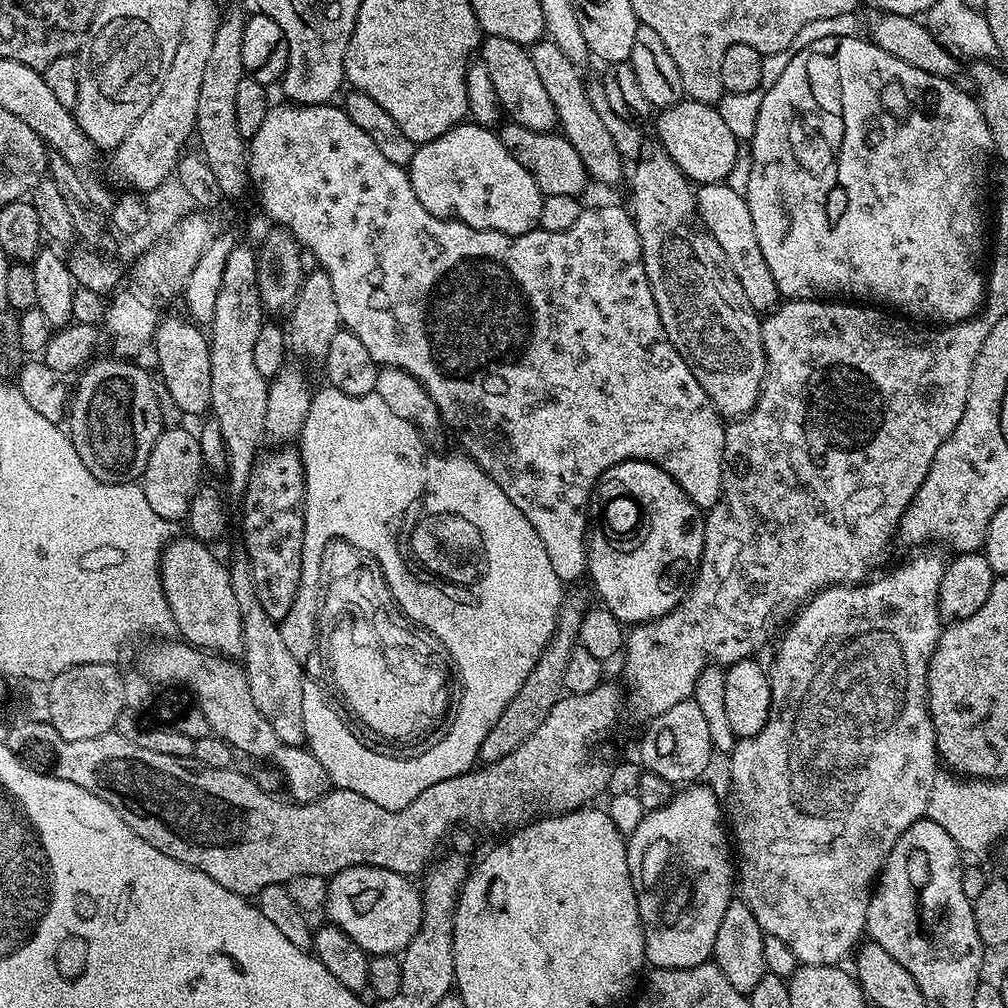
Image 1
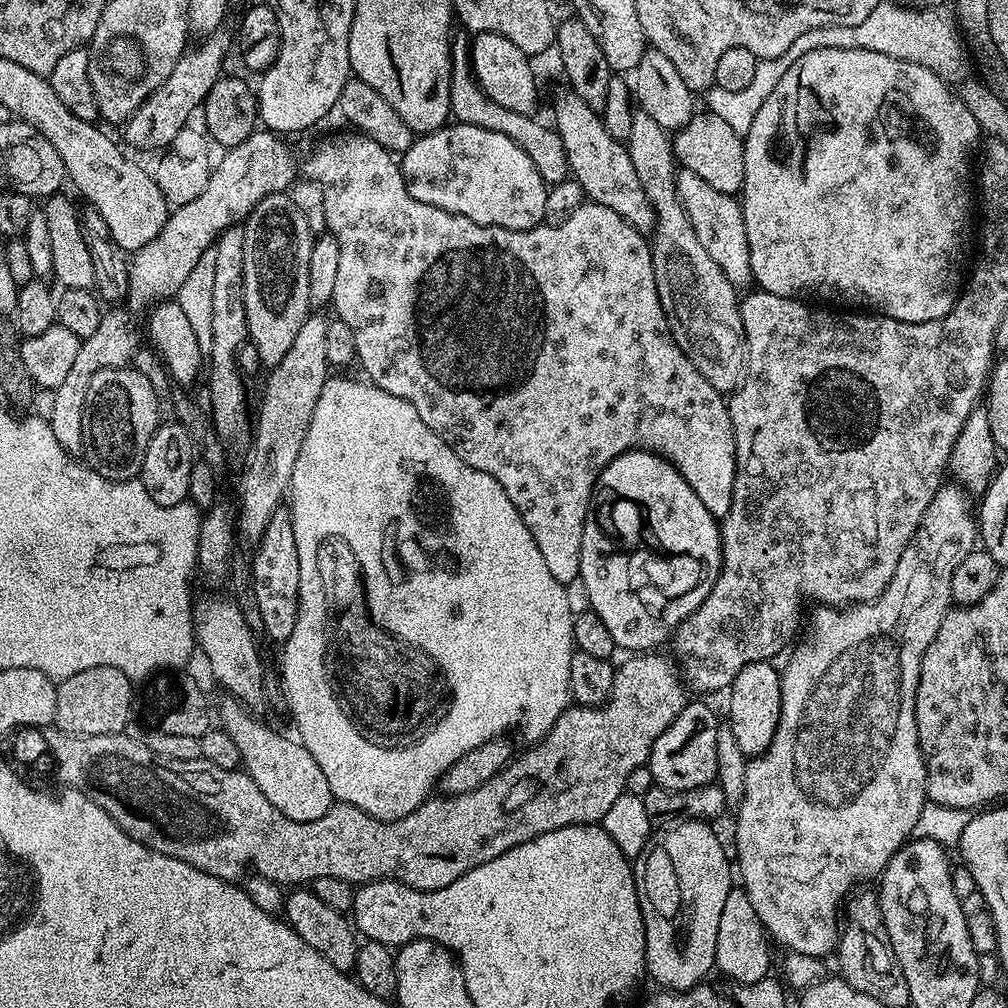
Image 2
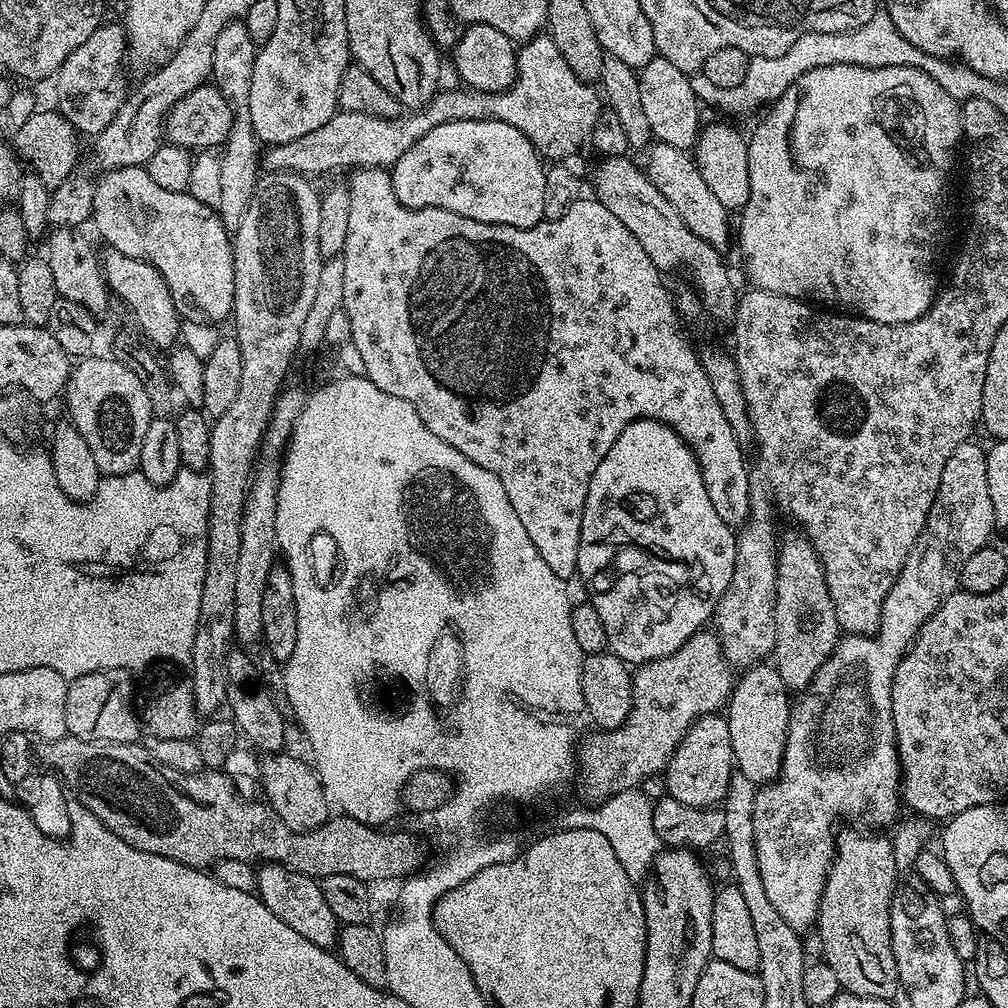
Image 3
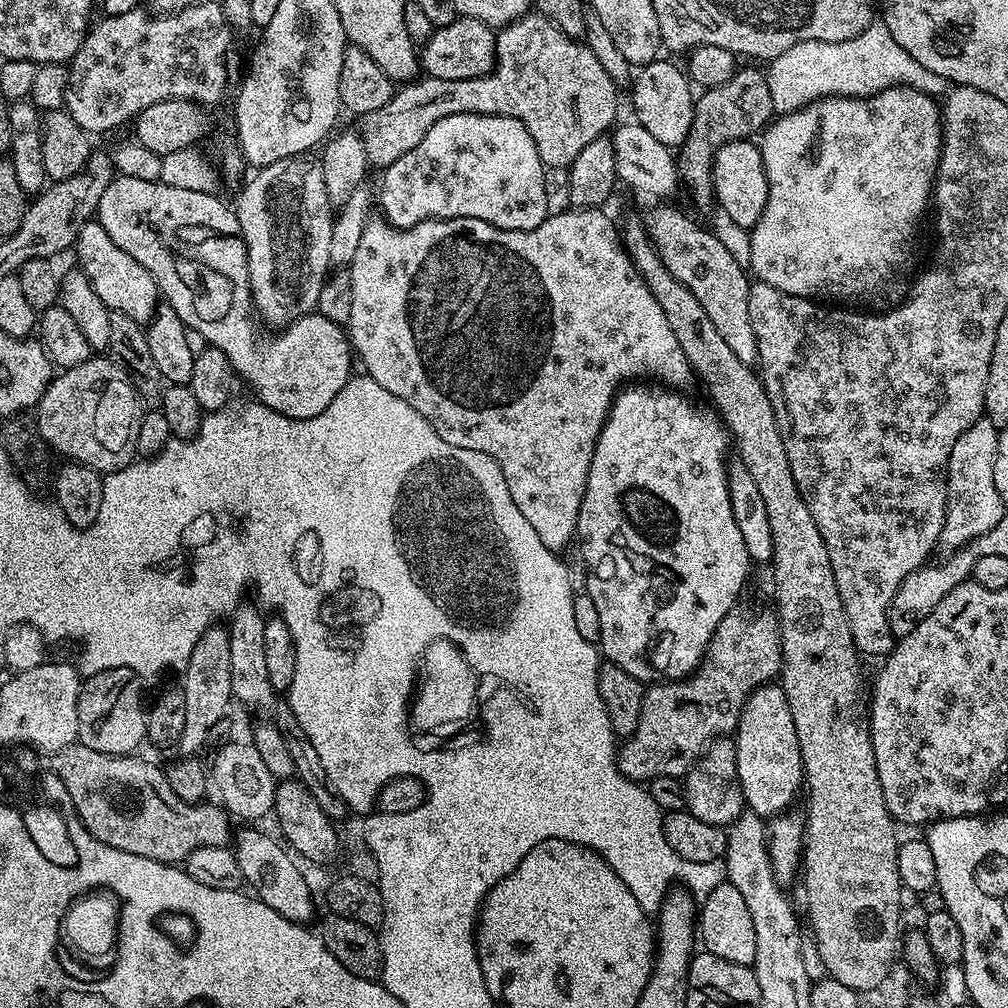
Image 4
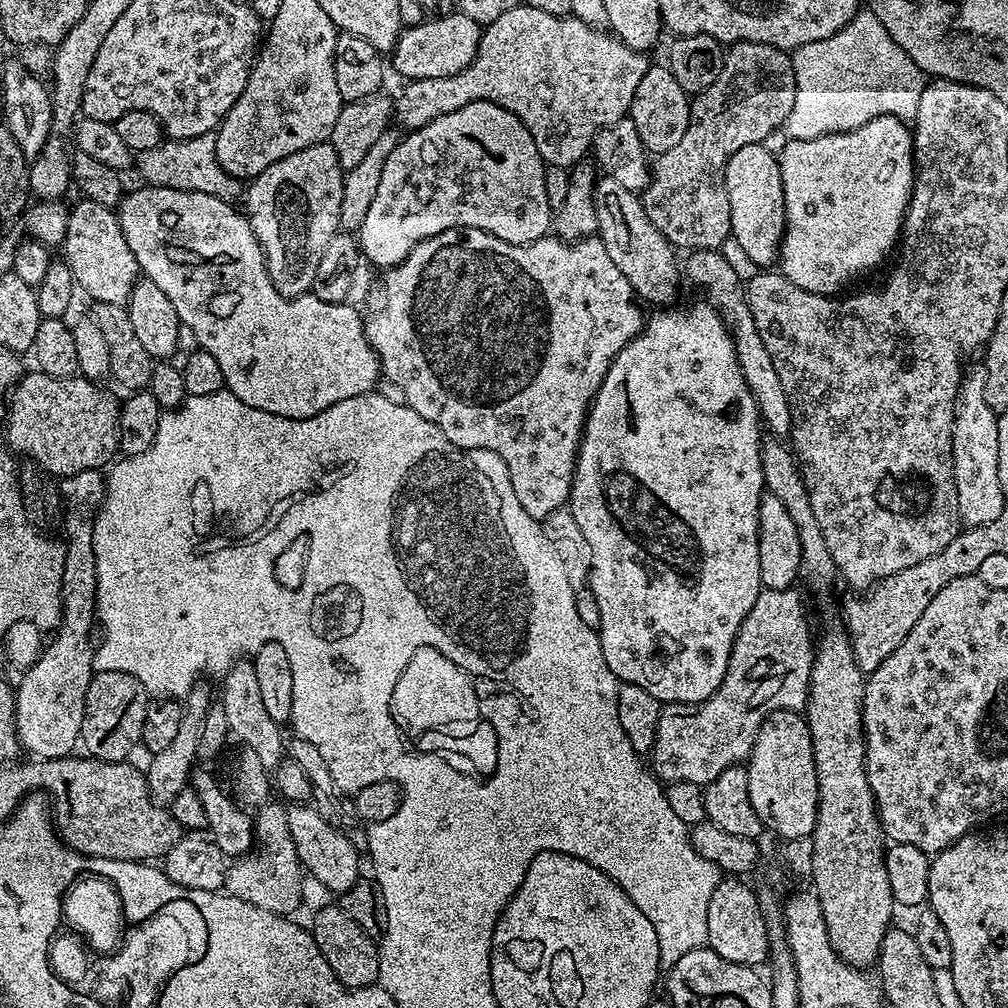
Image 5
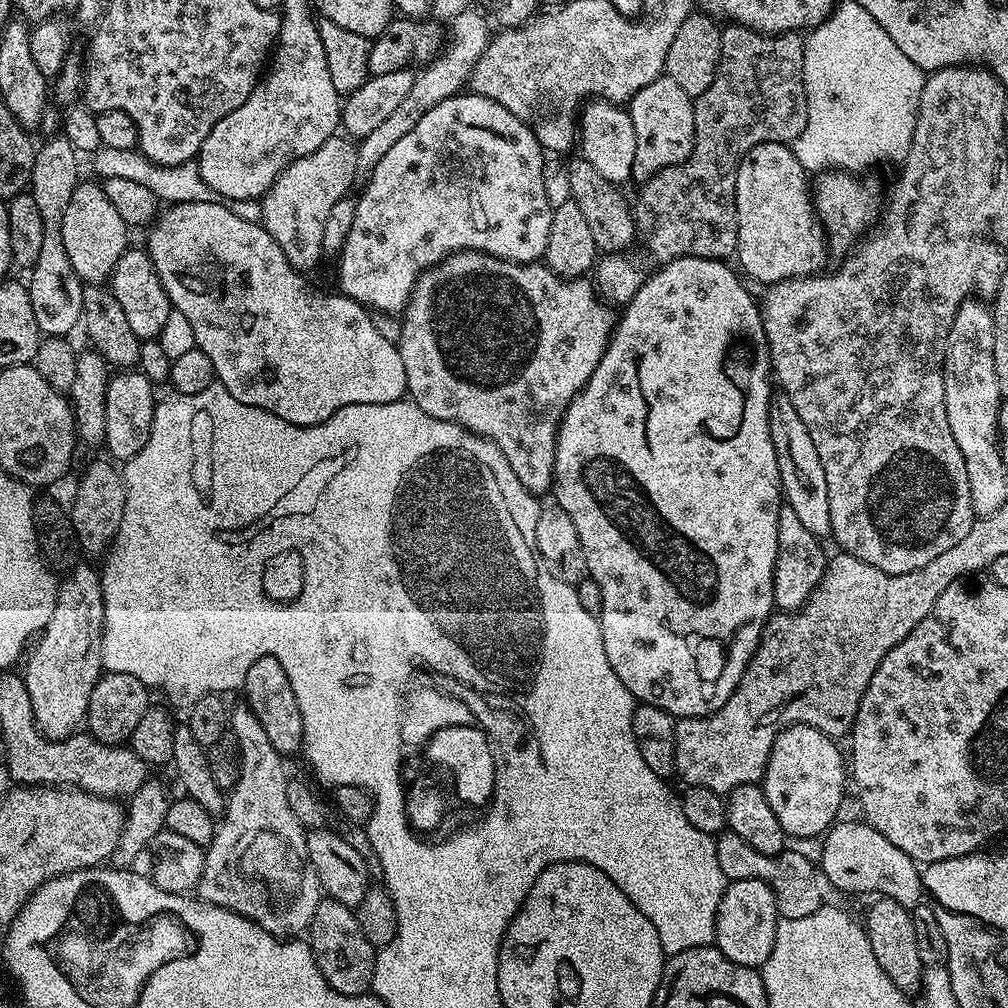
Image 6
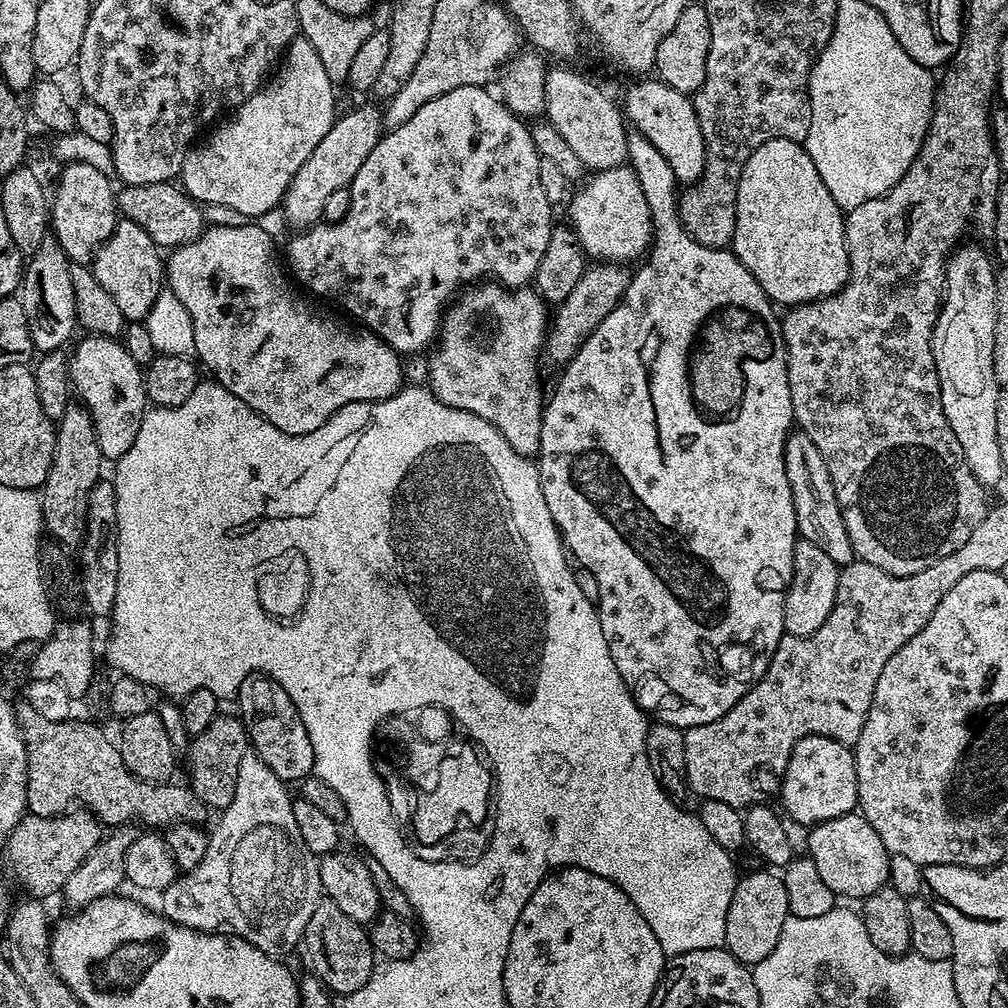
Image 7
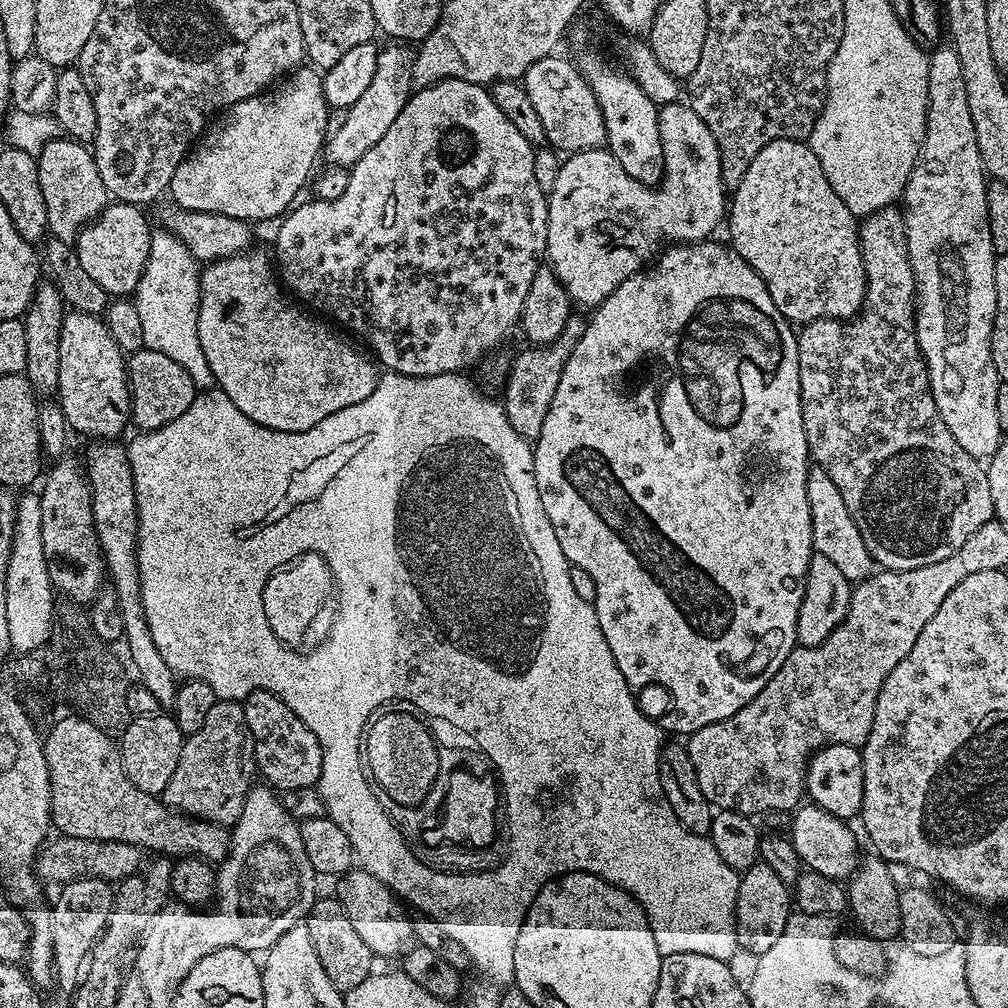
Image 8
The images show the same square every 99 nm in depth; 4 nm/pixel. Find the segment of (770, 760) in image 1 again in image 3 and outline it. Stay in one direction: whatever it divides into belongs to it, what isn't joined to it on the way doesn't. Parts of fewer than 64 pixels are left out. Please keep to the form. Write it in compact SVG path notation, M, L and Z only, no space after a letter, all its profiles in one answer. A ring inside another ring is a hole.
M975 442L958 446L958 450L954 450L954 454L950 454L946 466L942 469L942 482L938 486L938 494L934 498L934 506L930 510L926 526L922 530L922 534L918 538L914 550L910 550L910 558L906 558L906 566L902 566L902 574L898 574L898 578L894 582L890 594L886 594L886 602L882 606L880 629L876 631L875 636L845 635L841 638L836 643L836 649L832 651L830 658L826 658L826 662L822 662L818 674L814 674L814 678L808 683L808 687L797 695L800 696L797 700L795 697L794 703L791 705L792 713L788 719L788 737L786 738L786 746L784 747L780 775L771 784L763 785L757 791L754 798L754 846L756 847L758 874L762 876L762 887L766 890L766 895L770 898L770 903L774 905L774 910L778 910L778 914L782 914L782 919L786 921L786 926L790 926L801 934L807 933L807 928L811 929L815 925L816 917L820 914L822 890L824 889L824 883L828 877L828 871L832 865L832 857L834 855L834 831L832 832L832 827L839 822L840 816L860 816L864 812L864 820L868 823L865 825L880 830L883 829L880 828L883 824L889 824L889 826L895 825L898 817L901 815L899 812L900 808L902 809L902 769L900 766L900 755L896 749L896 731L894 730L894 718L892 717L894 674L898 670L898 662L902 662L902 658L907 654L908 649L911 648L924 623L935 614L938 606L949 594L960 588L960 571L966 562L966 558L970 558L970 554L974 554L974 550L982 550L989 547L991 540L988 539L991 538L992 532L994 533L996 523L994 522L994 505L990 502L990 486L986 486L987 457L987 451L983 447L980 449Z

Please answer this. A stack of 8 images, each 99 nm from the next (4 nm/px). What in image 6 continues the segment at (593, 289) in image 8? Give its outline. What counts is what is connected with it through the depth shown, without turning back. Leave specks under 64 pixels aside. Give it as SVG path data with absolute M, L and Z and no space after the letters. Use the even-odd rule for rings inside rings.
M659 76L650 86L642 86L627 101L626 111L636 131L636 160L632 180L643 182L663 168L680 164L694 150L694 100L669 76Z

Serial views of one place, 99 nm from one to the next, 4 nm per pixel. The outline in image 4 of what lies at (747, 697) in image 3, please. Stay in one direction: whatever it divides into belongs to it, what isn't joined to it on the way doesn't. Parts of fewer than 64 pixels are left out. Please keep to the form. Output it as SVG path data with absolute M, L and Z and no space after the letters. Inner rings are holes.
M779 683L763 684L750 694L744 703L740 721L734 733L736 741L736 757L738 758L738 782L742 786L742 794L747 811L765 818L779 816L791 809L796 795L801 795L805 783L804 763L800 757L798 746L798 730L794 726L794 717L790 714L790 702L786 702L786 694Z

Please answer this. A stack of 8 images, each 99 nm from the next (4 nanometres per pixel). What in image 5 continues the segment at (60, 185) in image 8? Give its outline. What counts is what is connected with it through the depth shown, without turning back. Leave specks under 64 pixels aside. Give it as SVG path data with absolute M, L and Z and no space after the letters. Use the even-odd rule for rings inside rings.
M87 198L72 204L66 222L66 238L62 245L63 263L68 265L69 272L77 289L80 288L96 304L127 305L136 281L142 273L134 253L126 246L117 213Z

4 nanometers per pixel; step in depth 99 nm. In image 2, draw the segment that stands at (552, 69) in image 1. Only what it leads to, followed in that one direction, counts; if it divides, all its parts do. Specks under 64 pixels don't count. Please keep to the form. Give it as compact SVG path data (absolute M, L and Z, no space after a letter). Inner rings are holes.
M563 91L553 98L552 112L556 115L554 129L561 136L571 179L577 180L591 203L606 206L614 210L614 214L622 214L622 218L626 218L626 222L630 222L638 231L651 233L656 226L656 215L646 190L642 190L634 162L630 162L627 147L614 139L610 130L606 130L601 113L590 110L590 106L586 106L578 94Z

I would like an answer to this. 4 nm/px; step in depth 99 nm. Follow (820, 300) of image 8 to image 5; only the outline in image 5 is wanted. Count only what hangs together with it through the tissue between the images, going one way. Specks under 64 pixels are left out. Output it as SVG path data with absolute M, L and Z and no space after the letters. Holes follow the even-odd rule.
M764 144L742 146L742 150L734 150L730 162L726 162L726 195L730 197L731 239L736 240L744 256L756 266L772 266L777 263L780 242L784 237L784 194L782 192L782 174L780 161L775 151L771 152Z

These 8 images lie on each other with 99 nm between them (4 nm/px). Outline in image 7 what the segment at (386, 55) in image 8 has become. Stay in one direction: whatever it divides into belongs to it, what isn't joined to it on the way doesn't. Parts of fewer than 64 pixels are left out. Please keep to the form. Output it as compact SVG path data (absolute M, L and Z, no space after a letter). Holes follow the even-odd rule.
M364 104L353 112L341 115L330 126L326 138L314 146L314 154L302 162L302 170L294 174L290 186L284 194L282 213L293 224L293 229L307 230L322 217L323 207L334 190L347 188L352 179L362 170L362 162L370 158L370 150L382 135L382 112L372 104Z

